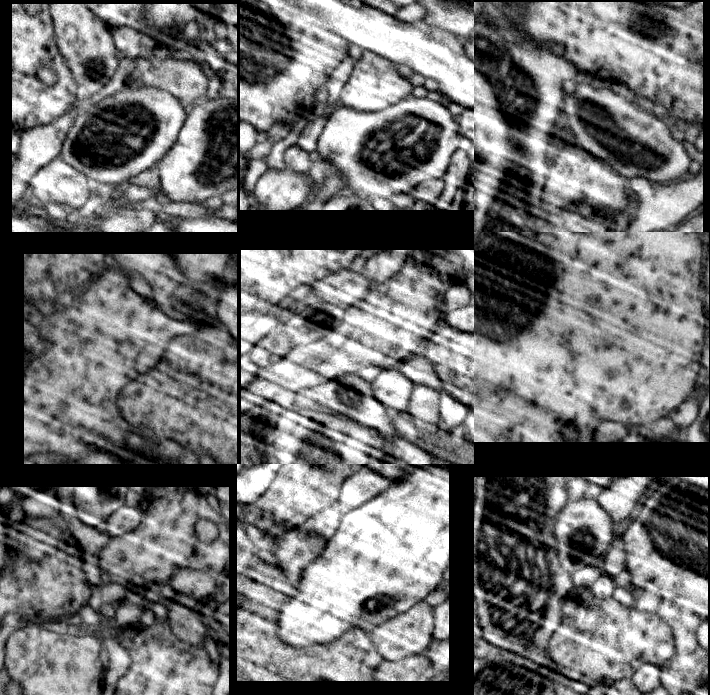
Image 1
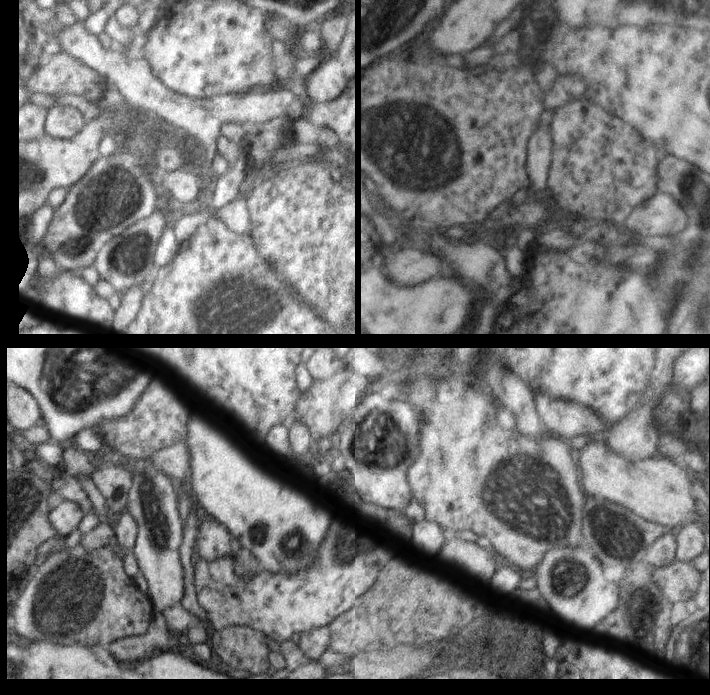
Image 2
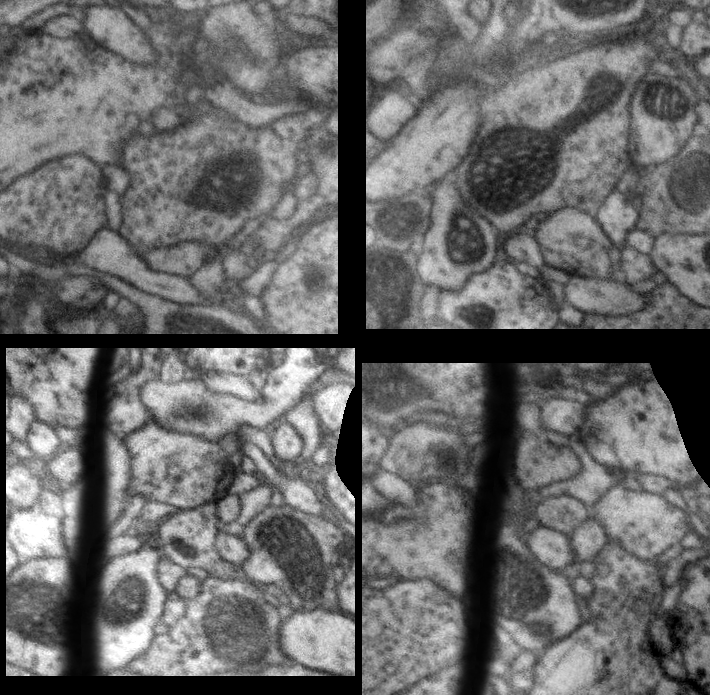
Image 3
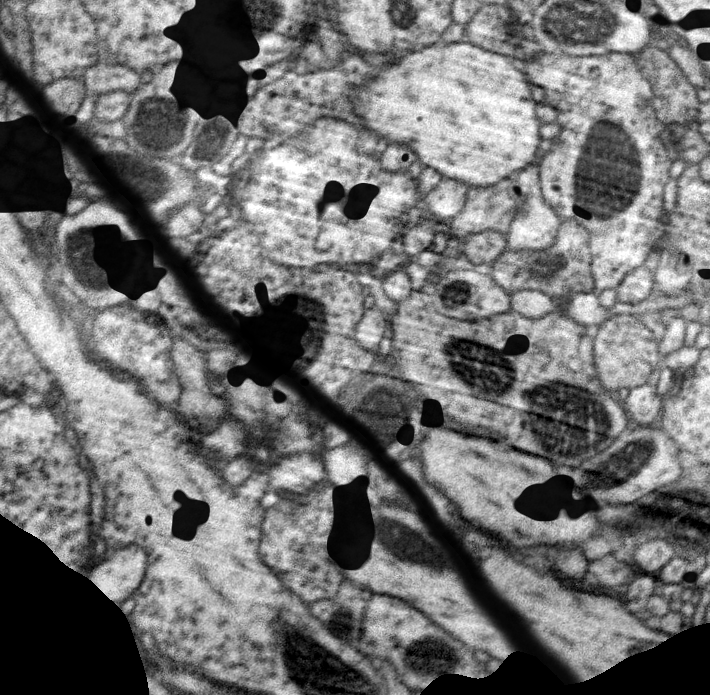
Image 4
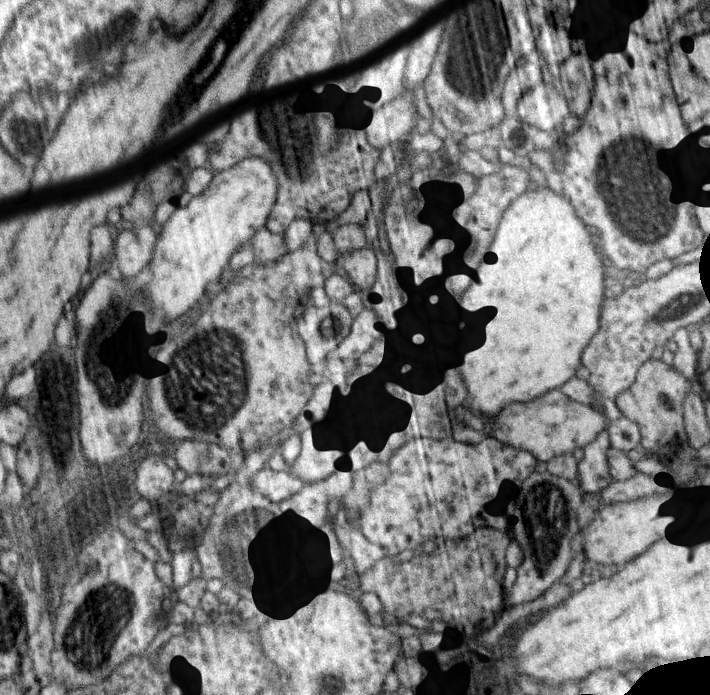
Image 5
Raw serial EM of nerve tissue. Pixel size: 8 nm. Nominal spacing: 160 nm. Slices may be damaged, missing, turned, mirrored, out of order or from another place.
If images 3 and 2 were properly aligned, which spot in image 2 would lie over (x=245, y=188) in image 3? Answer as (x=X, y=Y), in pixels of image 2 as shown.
(x=405, y=145)

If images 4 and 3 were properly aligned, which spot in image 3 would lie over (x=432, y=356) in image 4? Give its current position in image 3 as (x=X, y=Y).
(x=616, y=55)

